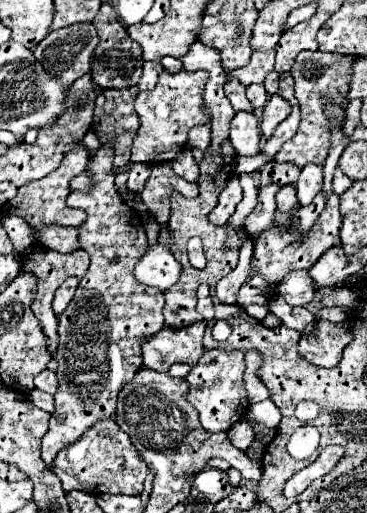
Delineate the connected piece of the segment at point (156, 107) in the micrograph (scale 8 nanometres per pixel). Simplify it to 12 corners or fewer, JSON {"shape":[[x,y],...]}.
{"shape":[[207,71],[159,75],[135,97],[133,163],[177,155],[203,109]]}

